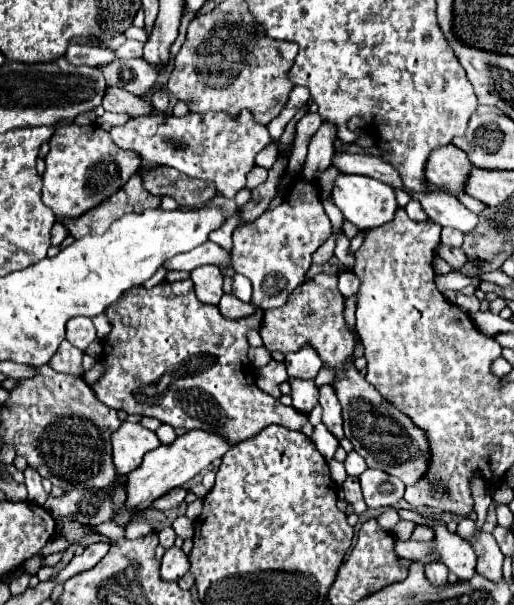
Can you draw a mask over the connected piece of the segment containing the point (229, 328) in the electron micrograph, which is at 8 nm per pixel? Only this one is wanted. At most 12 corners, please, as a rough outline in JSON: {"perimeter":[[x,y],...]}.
{"perimeter":[[192,280],[106,310],[98,400],[230,444],[292,406],[254,384],[246,332]]}

